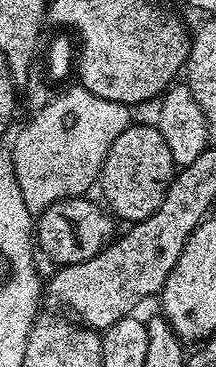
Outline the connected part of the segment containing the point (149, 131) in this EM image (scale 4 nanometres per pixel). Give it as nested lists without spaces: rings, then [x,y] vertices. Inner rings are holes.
[[[132,123],[121,134],[121,138],[117,138],[113,146],[109,146],[109,154],[103,163],[101,185],[103,184],[103,196],[107,199],[106,207],[120,221],[147,220],[153,210],[161,206],[161,198],[165,198],[176,171],[173,154],[169,154],[169,146],[165,146],[165,138],[161,138],[158,127],[154,123]]]

